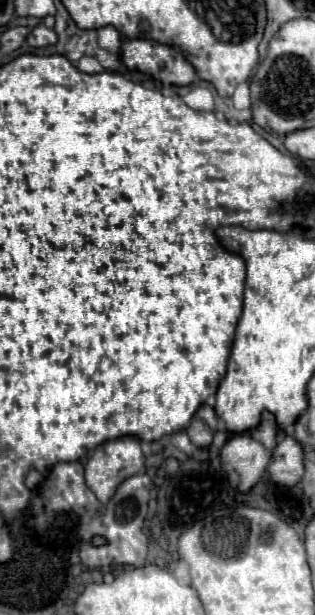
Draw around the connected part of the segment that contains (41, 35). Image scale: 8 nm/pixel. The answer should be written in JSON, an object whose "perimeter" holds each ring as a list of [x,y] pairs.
{"perimeter":[[[38,24],[34,30],[30,30],[30,34],[26,36],[26,42],[32,48],[42,48],[42,46],[50,46],[56,44],[56,32],[46,28],[44,24]]]}

